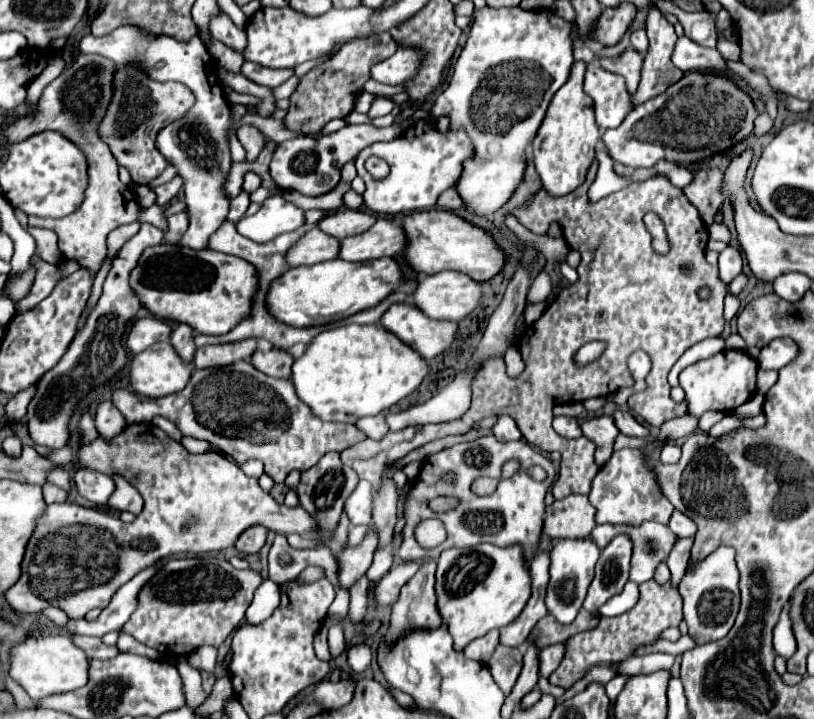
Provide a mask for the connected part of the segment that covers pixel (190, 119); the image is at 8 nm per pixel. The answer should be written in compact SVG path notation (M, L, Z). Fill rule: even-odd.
M124 25L112 31L112 35L100 37L100 39L92 39L92 35L82 37L80 39L80 51L82 53L100 53L110 57L118 67L138 67L140 71L144 71L150 79L158 81L158 83L166 83L166 81L178 81L182 85L186 85L196 101L192 105L192 109L168 123L156 137L156 149L166 157L166 161L170 165L176 165L178 175L182 177L184 185L184 195L186 195L186 209L188 209L188 217L190 217L190 225L186 229L186 233L180 239L180 245L186 247L194 247L194 249L202 249L206 247L206 239L224 223L228 209L230 209L230 199L226 195L226 191L222 189L230 171L230 147L228 147L228 129L232 127L234 131L238 131L238 127L242 125L254 125L258 127L262 133L266 133L272 141L286 141L286 139L294 139L298 137L298 133L288 131L284 127L282 121L274 119L274 117L258 117L258 115L250 115L246 113L236 125L232 123L232 111L230 111L230 103L224 97L224 87L220 85L216 71L214 71L214 59L208 53L206 45L202 43L200 35L194 35L190 41L176 41L174 37L168 35L150 35L148 31L144 31L142 27L136 25ZM182 131L188 131L190 139L194 141L194 147L186 145L182 141Z

